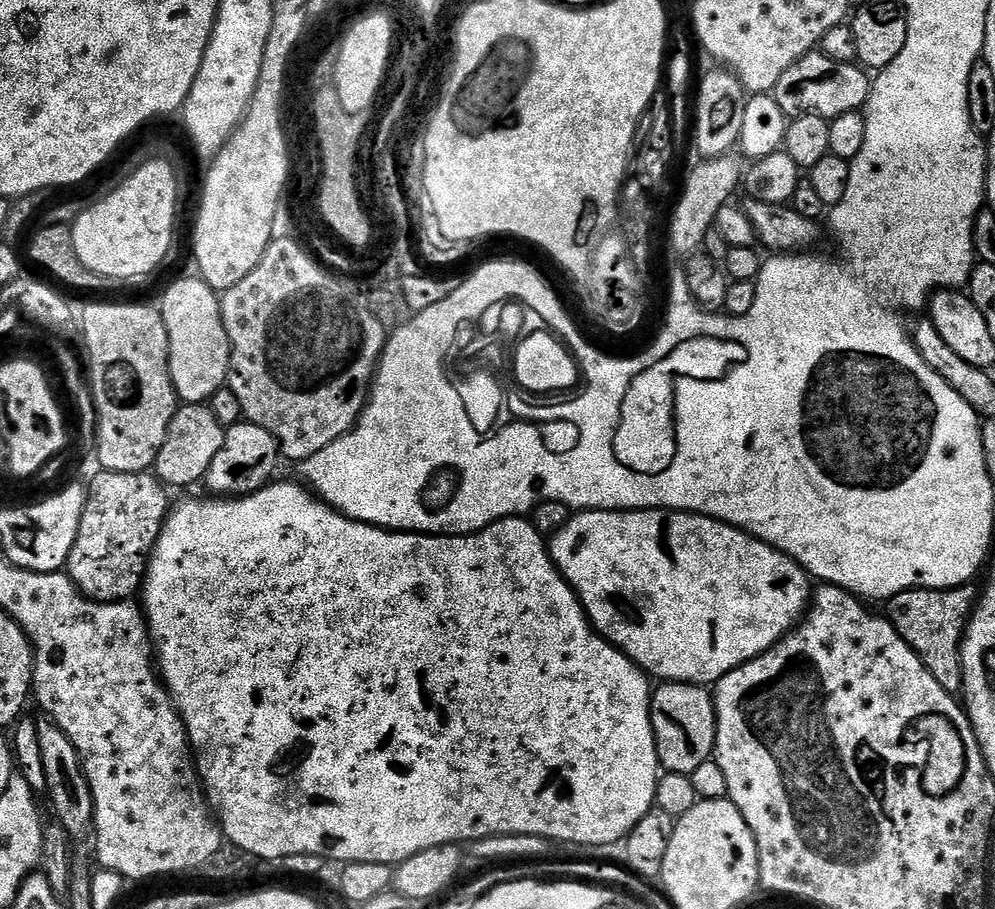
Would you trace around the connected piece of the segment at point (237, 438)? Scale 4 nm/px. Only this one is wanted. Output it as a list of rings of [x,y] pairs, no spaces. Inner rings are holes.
[[[241,422],[226,429],[222,450],[218,450],[214,462],[210,462],[210,470],[204,475],[202,484],[212,491],[209,493],[220,498],[249,496],[270,483],[280,460],[282,461],[280,443],[274,434],[270,434],[270,430],[262,430],[262,426],[257,424]]]

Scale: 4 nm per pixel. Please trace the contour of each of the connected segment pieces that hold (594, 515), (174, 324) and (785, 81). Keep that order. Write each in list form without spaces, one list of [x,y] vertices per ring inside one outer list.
[[[580,510],[569,518],[566,522],[566,526],[562,526],[562,530],[560,532],[555,532],[555,534],[550,537],[550,551],[552,553],[552,561],[556,563],[556,568],[566,578],[568,585],[576,591],[576,597],[580,599],[580,604],[584,607],[584,613],[588,615],[588,620],[592,624],[593,628],[595,628],[605,640],[609,640],[615,648],[619,648],[620,651],[626,653],[643,672],[648,673],[649,677],[656,679],[657,676],[657,681],[671,682],[673,684],[714,686],[726,674],[730,674],[730,670],[734,670],[738,666],[742,666],[746,662],[750,662],[754,658],[758,658],[763,652],[770,650],[776,644],[779,644],[780,639],[788,635],[788,633],[800,623],[802,617],[807,613],[810,607],[810,601],[814,591],[813,581],[810,579],[808,573],[804,571],[804,567],[800,565],[797,560],[790,558],[786,554],[782,554],[774,546],[770,546],[766,541],[757,538],[757,536],[751,536],[751,534],[743,532],[740,528],[730,526],[721,520],[715,520],[713,516],[701,516],[699,512],[673,512],[671,510],[621,510],[619,512],[606,512],[603,510]]]
[[[199,278],[176,280],[165,290],[158,311],[168,335],[168,365],[177,397],[185,404],[211,401],[212,395],[228,383],[232,353],[222,322],[220,296]]]
[[[813,50],[803,56],[782,78],[778,78],[774,95],[778,106],[782,106],[785,116],[801,116],[802,114],[818,114],[828,121],[842,114],[850,114],[863,109],[872,89],[869,73],[859,63],[843,64],[831,60],[823,51]]]

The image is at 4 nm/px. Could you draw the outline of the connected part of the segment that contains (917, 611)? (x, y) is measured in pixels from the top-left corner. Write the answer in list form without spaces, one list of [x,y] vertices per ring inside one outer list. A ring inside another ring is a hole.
[[[969,582],[961,588],[911,588],[891,596],[886,602],[887,619],[892,621],[894,630],[918,654],[918,658],[934,674],[938,686],[953,694],[964,687],[960,643],[964,640],[964,629],[978,599],[978,588]]]

